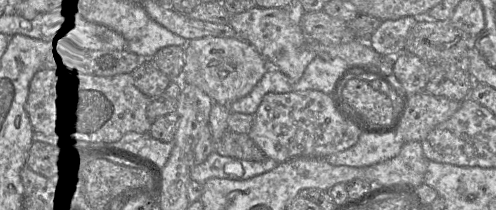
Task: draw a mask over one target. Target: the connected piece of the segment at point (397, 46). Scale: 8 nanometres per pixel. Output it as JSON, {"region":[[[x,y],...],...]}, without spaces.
{"region":[[[406,16],[382,21],[366,42],[382,57],[395,57],[405,51],[407,35],[418,19]]]}

